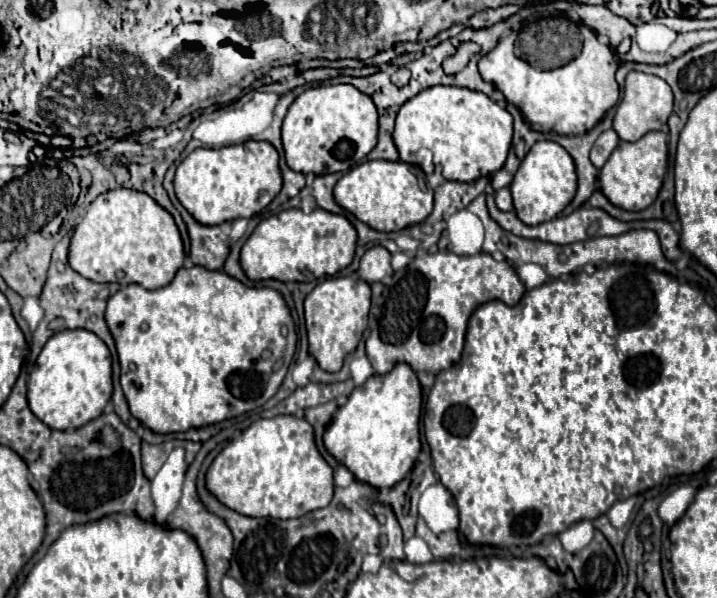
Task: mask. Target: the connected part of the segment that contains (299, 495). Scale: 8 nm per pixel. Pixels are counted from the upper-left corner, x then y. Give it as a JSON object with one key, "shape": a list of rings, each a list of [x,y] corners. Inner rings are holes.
{"shape":[[[292,415],[258,419],[238,439],[230,441],[208,467],[206,487],[212,491],[212,495],[216,495],[216,499],[220,499],[220,503],[240,515],[272,519],[296,519],[310,511],[326,507],[334,493],[332,469],[316,449],[312,425],[306,419],[296,419]]]}

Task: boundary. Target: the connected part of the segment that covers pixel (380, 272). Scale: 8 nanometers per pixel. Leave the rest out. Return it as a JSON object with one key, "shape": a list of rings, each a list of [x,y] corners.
{"shape":[[[376,245],[376,247],[370,247],[364,257],[360,259],[360,269],[358,269],[358,275],[362,281],[366,283],[376,283],[376,281],[382,281],[384,277],[392,275],[392,267],[390,267],[390,253]]]}

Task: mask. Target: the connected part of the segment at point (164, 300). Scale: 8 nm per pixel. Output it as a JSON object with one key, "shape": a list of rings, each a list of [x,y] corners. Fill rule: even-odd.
{"shape":[[[198,265],[182,267],[174,281],[160,289],[120,287],[108,299],[104,317],[116,343],[120,385],[130,413],[154,433],[202,429],[262,407],[282,385],[296,351],[294,323],[278,291],[246,287],[222,271],[208,271]]]}

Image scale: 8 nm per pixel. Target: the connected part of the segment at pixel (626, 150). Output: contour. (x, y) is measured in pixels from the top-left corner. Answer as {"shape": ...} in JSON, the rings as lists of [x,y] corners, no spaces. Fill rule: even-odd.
{"shape":[[[650,131],[636,143],[622,141],[606,165],[600,169],[600,191],[606,199],[626,211],[642,211],[654,203],[662,187],[668,165],[668,135],[662,131]]]}

